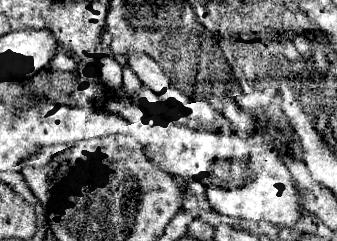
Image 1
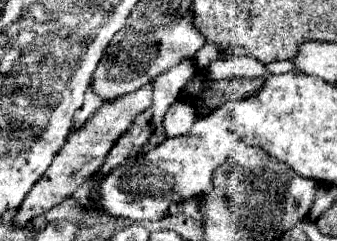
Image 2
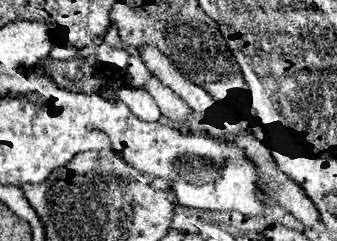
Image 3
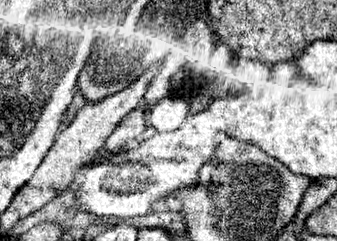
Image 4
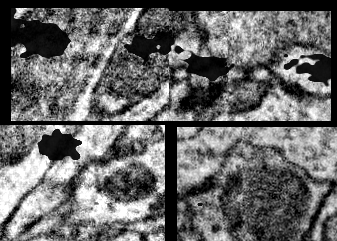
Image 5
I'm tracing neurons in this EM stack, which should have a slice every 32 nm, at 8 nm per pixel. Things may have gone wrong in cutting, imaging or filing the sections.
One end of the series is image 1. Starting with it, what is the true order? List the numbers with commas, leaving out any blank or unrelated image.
1, 3, 5, 4, 2

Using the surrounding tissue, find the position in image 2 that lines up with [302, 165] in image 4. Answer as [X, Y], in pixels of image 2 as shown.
[313, 167]

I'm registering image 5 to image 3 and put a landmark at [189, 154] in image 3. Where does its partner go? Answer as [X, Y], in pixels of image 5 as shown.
[131, 168]

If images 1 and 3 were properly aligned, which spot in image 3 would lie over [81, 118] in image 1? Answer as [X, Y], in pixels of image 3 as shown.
[86, 105]

